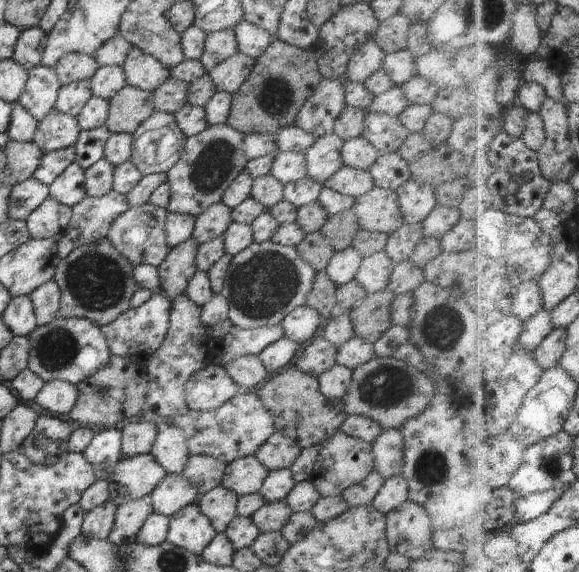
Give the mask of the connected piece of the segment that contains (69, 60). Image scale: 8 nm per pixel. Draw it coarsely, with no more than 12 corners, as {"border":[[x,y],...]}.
{"border":[[64,55],[53,70],[63,86],[91,79],[94,56]]}

